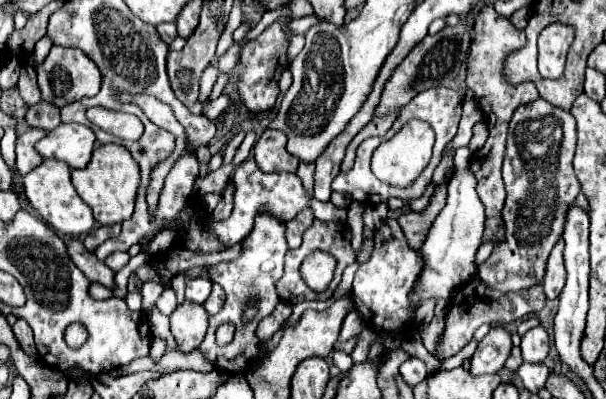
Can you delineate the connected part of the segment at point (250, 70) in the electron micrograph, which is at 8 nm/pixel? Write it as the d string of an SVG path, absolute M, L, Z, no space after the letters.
M276 20L270 24L256 40L250 40L242 54L240 54L240 66L238 66L238 94L242 104L252 112L264 112L272 110L276 104L276 98L280 94L278 78L284 68L288 68L288 38L284 36L282 24Z

